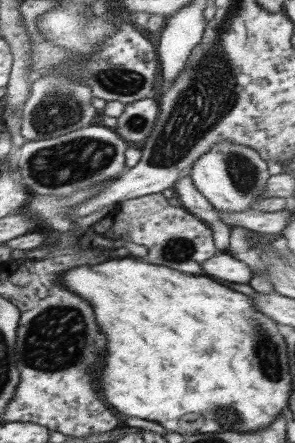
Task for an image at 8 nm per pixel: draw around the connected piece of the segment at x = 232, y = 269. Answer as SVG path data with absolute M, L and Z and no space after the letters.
M219 253L206 262L204 274L214 279L244 284L248 284L254 277L254 273L246 263L226 253Z

